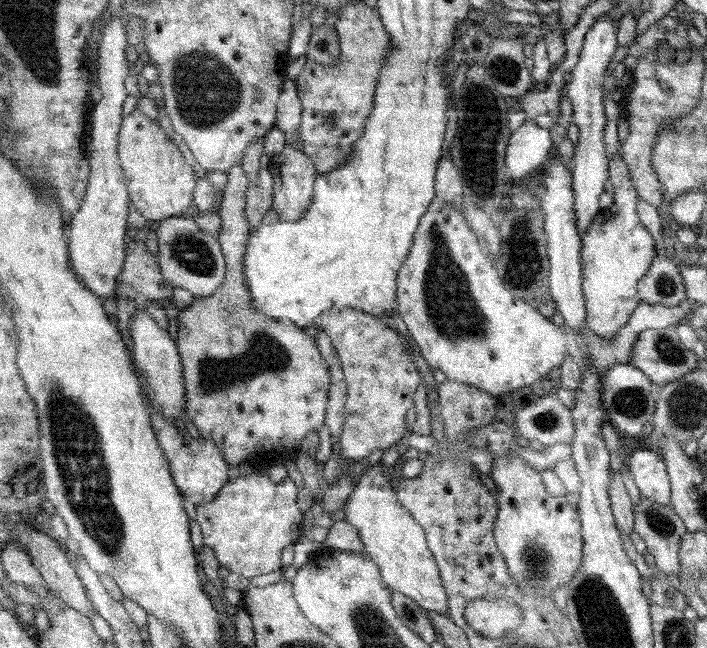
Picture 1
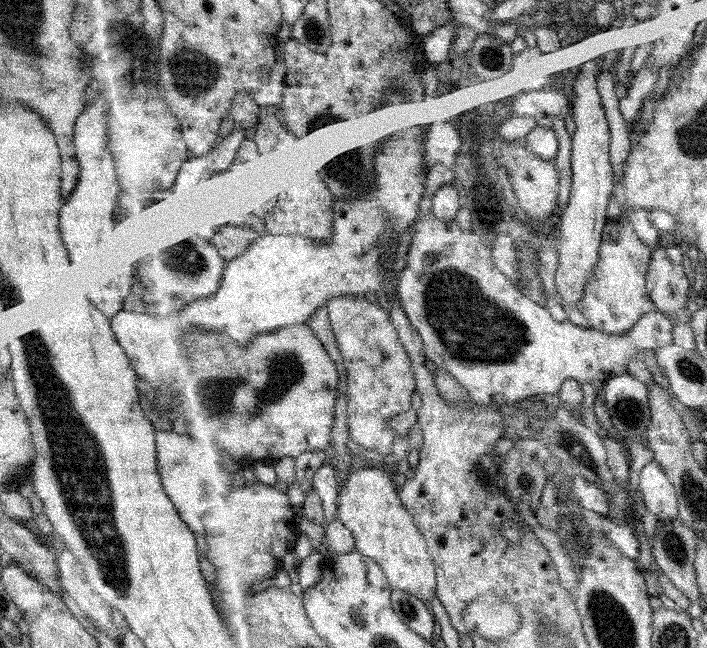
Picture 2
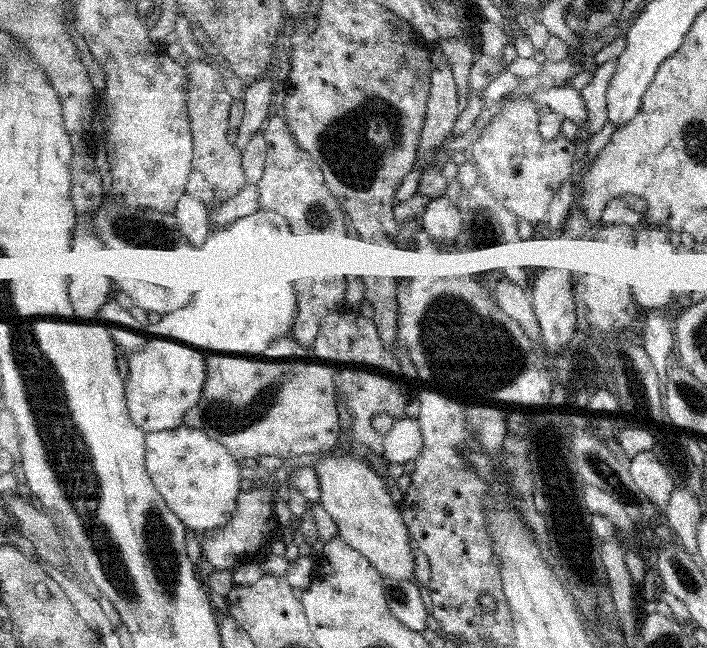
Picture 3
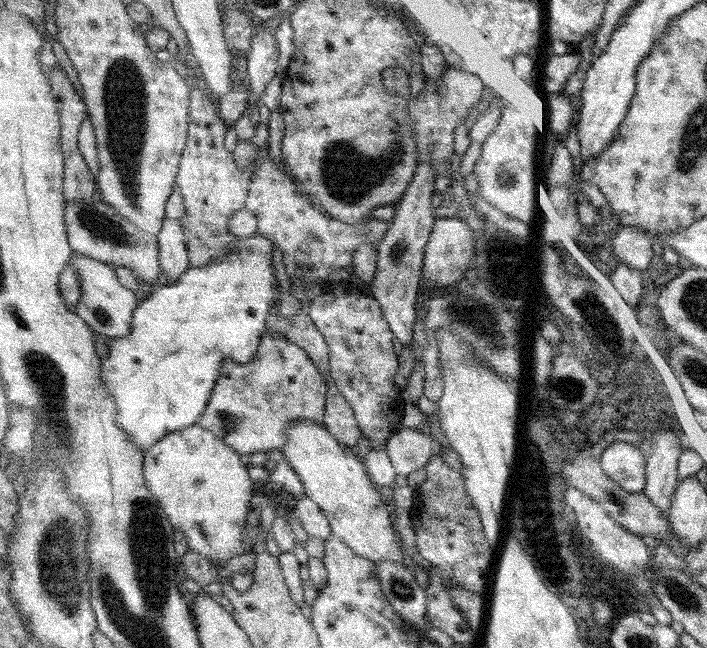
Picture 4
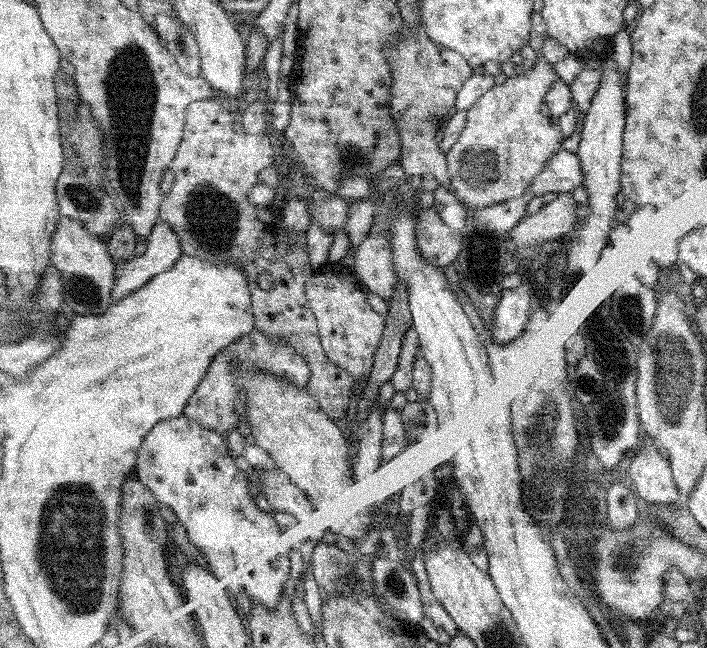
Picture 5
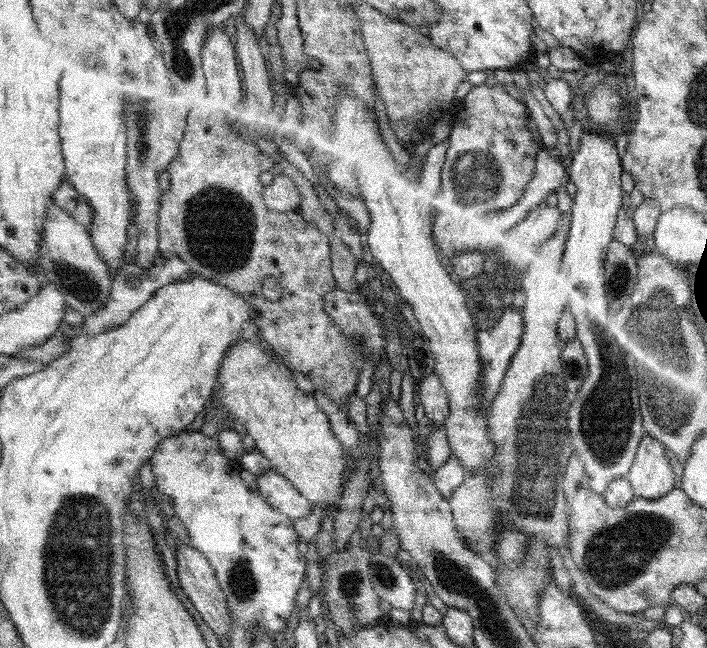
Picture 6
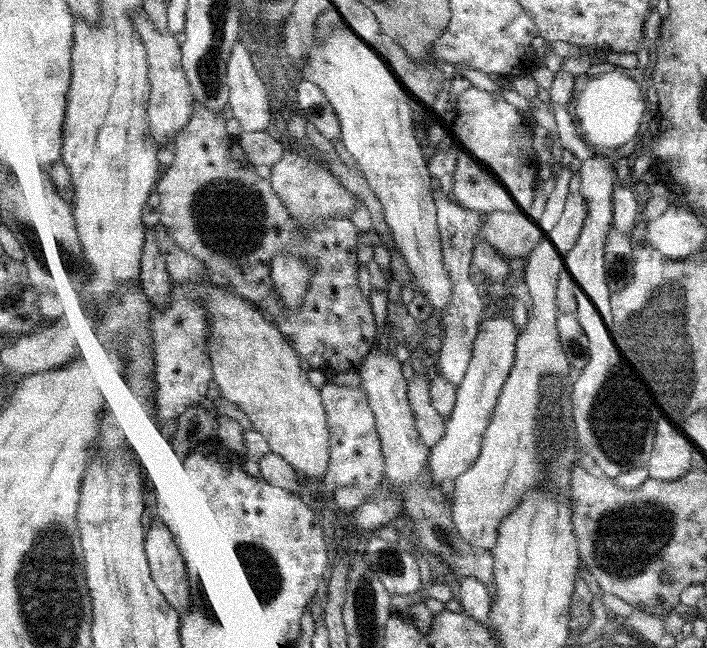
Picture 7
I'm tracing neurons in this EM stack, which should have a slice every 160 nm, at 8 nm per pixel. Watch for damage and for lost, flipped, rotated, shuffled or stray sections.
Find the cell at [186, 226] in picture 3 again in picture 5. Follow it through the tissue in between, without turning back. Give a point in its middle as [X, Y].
[164, 250]

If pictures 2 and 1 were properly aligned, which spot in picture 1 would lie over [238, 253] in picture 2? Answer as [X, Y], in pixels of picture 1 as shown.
[230, 241]

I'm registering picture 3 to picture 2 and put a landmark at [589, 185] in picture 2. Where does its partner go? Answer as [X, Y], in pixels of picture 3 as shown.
[585, 174]

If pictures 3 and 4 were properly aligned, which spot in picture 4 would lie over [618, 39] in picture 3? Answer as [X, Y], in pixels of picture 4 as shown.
[608, 40]

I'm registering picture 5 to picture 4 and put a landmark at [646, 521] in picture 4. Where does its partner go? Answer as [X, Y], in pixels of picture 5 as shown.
[678, 533]

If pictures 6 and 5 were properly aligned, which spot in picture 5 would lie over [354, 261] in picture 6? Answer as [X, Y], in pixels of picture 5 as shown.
[342, 249]

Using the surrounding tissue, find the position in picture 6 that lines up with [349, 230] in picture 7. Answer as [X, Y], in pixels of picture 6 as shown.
[334, 245]

